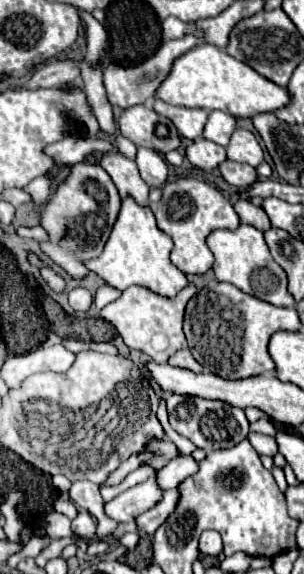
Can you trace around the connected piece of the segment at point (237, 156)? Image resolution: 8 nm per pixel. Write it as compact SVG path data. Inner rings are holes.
M236 129L232 133L232 139L230 139L230 145L226 147L226 151L228 151L230 161L248 163L252 167L258 167L264 161L262 147L260 147L258 139L254 137L254 133L250 133L248 129Z

